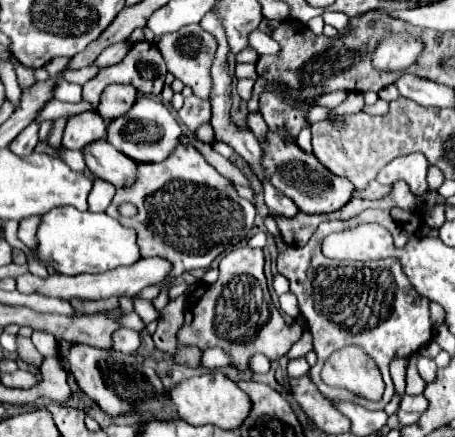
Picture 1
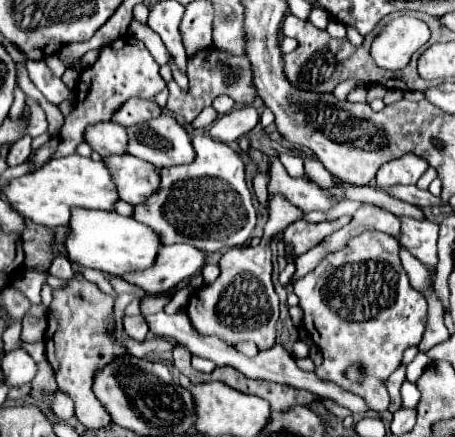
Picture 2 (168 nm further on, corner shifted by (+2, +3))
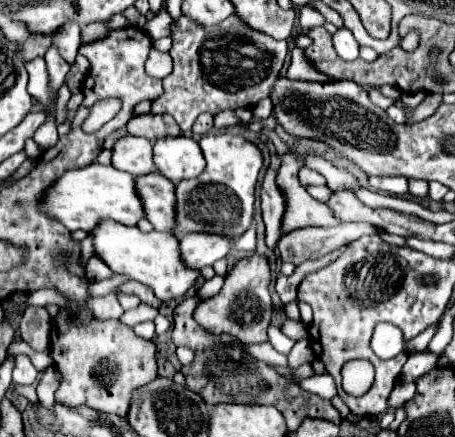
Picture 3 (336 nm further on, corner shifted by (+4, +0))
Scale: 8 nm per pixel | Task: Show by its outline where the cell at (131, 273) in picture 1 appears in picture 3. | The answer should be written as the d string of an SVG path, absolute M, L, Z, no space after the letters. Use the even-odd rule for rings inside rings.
M190 232L180 236L182 260L190 264L190 268L212 266L218 258L224 258L232 248L230 236L214 236L206 232Z

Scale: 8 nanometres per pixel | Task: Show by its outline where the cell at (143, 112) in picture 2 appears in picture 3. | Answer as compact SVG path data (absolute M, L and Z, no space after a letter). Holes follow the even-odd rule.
M144 114L144 116L134 116L128 122L128 132L132 136L140 136L146 140L158 140L158 138L168 138L168 136L182 136L182 130L178 124L174 124L172 116L154 116L154 114Z

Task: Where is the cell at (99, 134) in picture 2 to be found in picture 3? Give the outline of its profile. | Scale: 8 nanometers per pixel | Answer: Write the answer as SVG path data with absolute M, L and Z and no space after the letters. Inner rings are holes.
M128 134L126 138L114 144L112 166L134 176L146 176L158 172L158 166L152 160L152 142Z

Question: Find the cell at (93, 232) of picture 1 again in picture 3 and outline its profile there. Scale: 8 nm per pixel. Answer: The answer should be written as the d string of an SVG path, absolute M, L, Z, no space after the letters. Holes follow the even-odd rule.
M104 220L94 232L94 248L96 254L114 270L130 276L136 282L146 284L152 288L156 298L160 300L172 300L172 298L182 298L198 280L200 270L188 268L182 258L180 258L180 244L174 234L168 232L140 232L136 226L122 226L114 224L110 220Z

